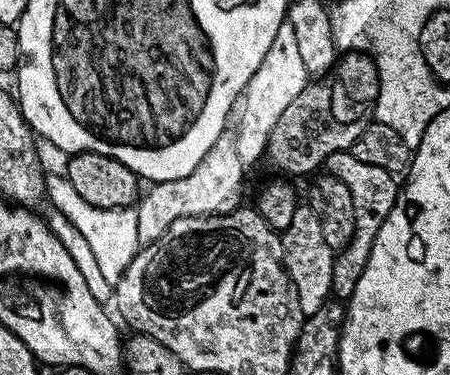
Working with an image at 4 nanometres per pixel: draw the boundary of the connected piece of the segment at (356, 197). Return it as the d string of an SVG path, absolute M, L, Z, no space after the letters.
M349 150L328 156L323 168L347 182L347 190L351 190L351 198L355 202L355 234L348 246L336 253L333 265L333 292L341 302L345 302L355 290L355 286L359 286L363 270L367 270L367 258L371 258L371 246L379 234L379 226L387 222L387 214L391 214L397 201L399 180L394 173L382 170L380 166L359 162L359 158L355 158Z

